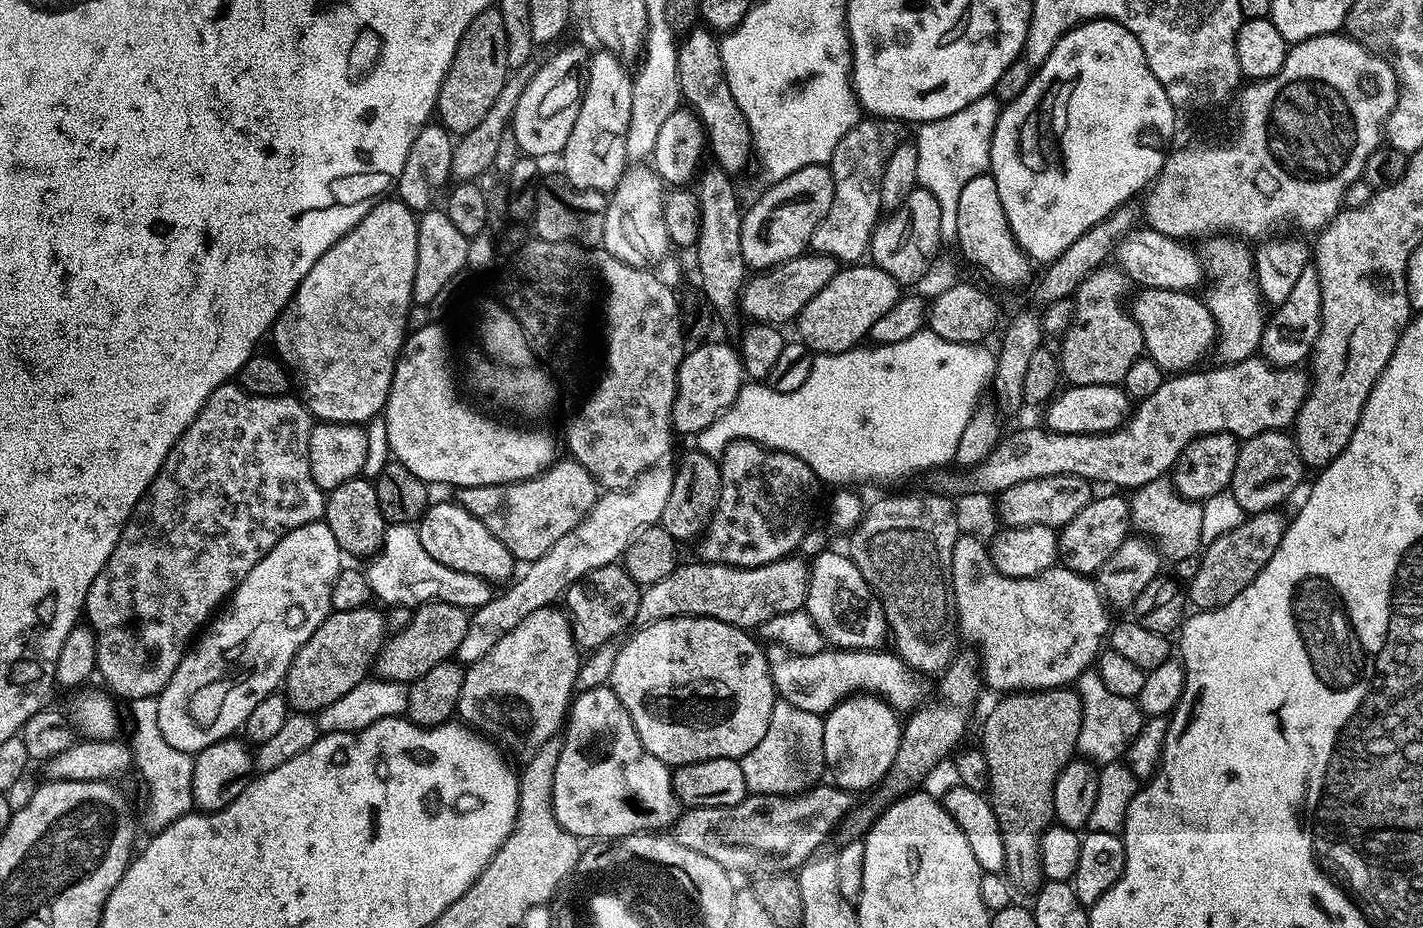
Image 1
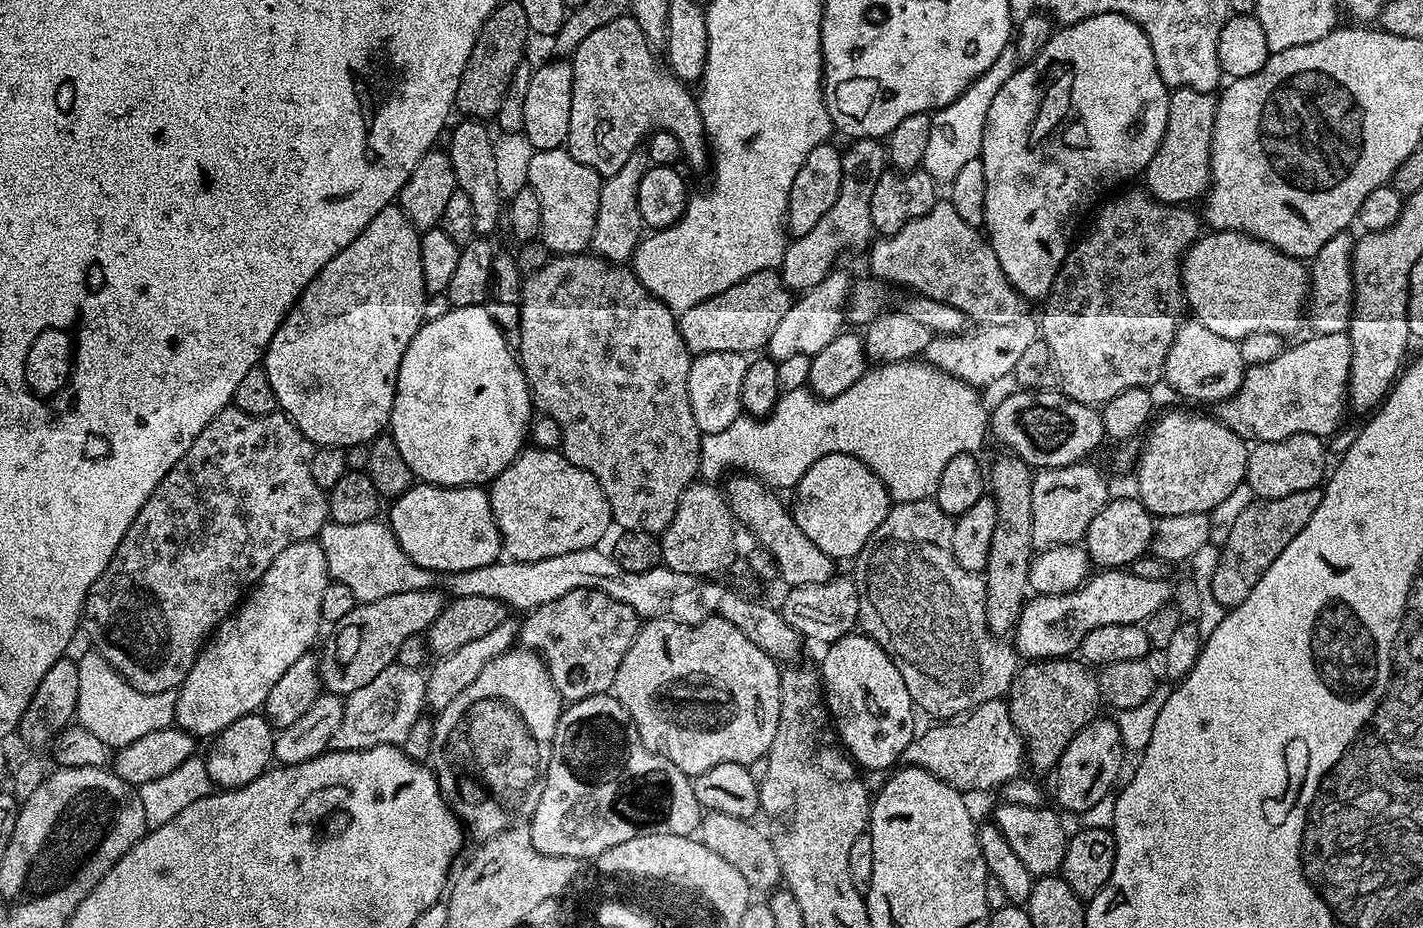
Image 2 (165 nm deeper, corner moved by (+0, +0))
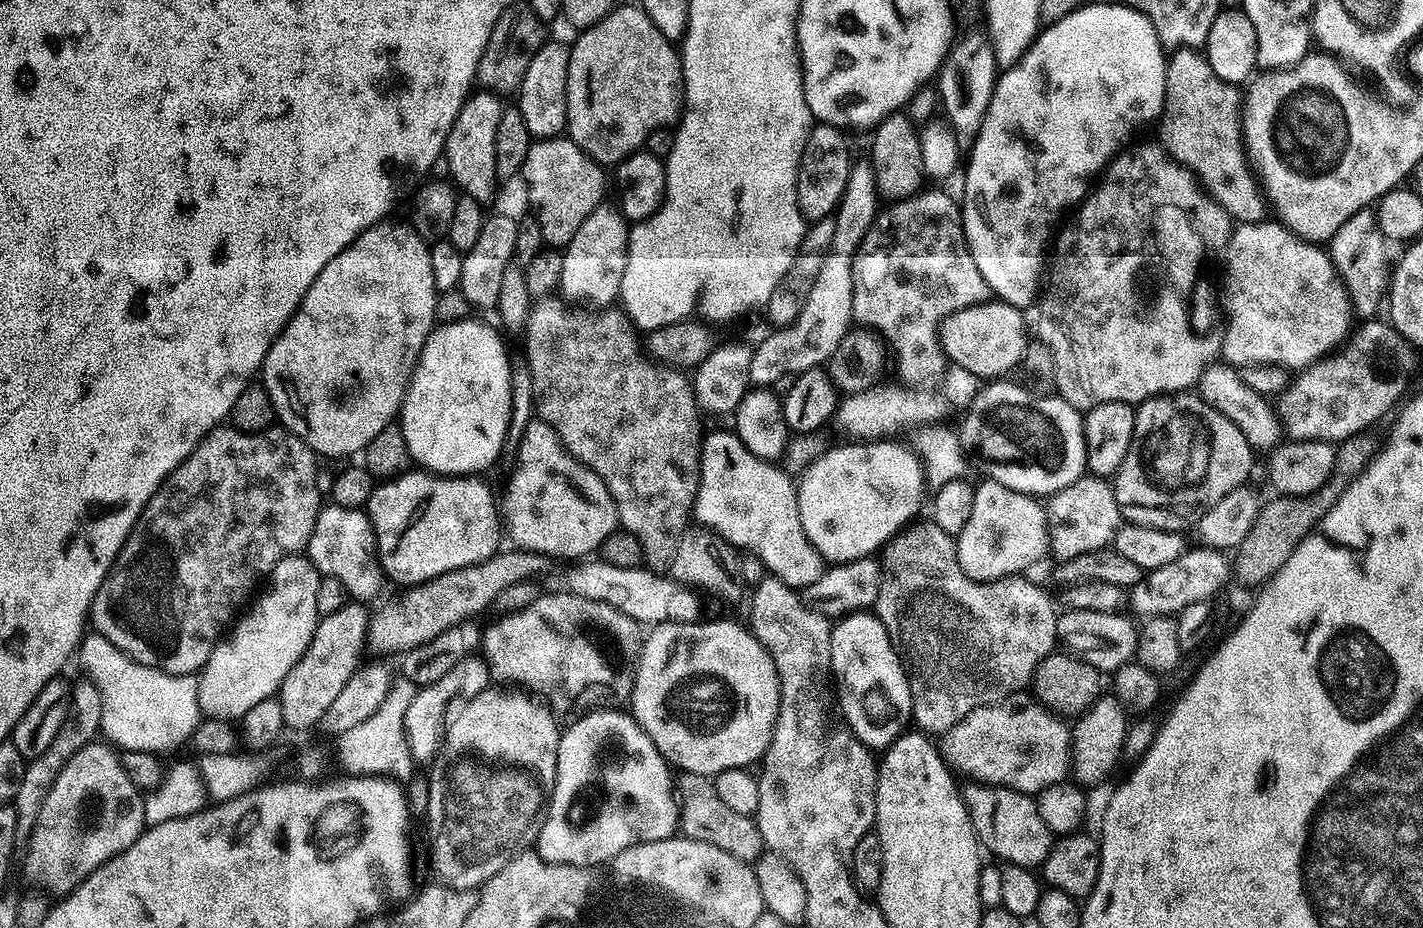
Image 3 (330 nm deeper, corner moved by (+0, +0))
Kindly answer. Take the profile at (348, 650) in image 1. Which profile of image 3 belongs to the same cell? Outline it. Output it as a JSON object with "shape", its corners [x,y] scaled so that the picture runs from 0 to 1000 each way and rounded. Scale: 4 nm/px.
{"shape":[[[349,594],[348,599],[333,610],[316,614],[308,623],[302,623],[298,629],[285,633],[279,647],[261,661],[258,697],[264,703],[287,703],[291,696],[297,696],[297,692],[302,692],[302,688],[308,688],[311,679],[316,679],[335,666],[348,647],[349,650],[358,631],[368,625],[379,625],[388,616],[389,600],[380,595],[354,594]]]}

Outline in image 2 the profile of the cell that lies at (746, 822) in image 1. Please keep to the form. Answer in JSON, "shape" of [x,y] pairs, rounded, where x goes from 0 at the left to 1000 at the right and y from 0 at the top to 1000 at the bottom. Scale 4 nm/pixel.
{"shape":[[[705,753],[687,760],[679,774],[656,781],[649,790],[642,792],[634,816],[636,824],[651,830],[677,856],[691,853],[694,849],[702,850],[708,841],[717,835],[717,827],[719,829],[721,823],[720,796],[713,782]]]}

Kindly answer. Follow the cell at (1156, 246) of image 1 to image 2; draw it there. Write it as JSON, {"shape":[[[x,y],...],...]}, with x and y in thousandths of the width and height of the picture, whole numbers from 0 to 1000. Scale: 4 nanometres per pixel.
{"shape":[[[852,249],[852,254],[844,253],[838,265],[831,276],[829,304],[832,308],[832,321],[836,333],[838,332],[840,344],[848,351],[848,356],[853,356],[853,360],[859,360],[859,364],[867,367],[875,366],[882,358],[892,358],[903,364],[907,364],[915,353],[915,342],[918,336],[918,324],[921,318],[921,293],[916,289],[913,279],[894,267],[874,250]]]}

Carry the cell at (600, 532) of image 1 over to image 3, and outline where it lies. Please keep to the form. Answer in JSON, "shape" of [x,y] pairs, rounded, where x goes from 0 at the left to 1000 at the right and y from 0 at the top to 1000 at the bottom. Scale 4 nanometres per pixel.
{"shape":[[[330,705],[327,711],[322,713],[322,718],[318,718],[312,730],[308,731],[308,735],[302,735],[302,739],[293,741],[291,756],[288,756],[288,761],[285,765],[285,778],[284,779],[284,791],[290,820],[303,821],[307,818],[313,788],[315,762],[317,761],[318,754],[326,750],[325,753],[330,755],[336,748],[344,745],[344,741],[344,721],[335,705]]]}

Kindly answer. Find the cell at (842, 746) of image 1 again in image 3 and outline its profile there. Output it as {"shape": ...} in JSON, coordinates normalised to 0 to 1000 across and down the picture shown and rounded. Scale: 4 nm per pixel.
{"shape":[[[610,657],[588,667],[585,672],[583,709],[590,769],[599,789],[613,808],[628,802],[641,776],[641,753],[638,726],[623,675]]]}

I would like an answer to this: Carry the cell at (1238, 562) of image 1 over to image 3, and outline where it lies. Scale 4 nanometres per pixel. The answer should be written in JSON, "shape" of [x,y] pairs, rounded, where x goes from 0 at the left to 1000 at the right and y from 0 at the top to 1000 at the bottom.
{"shape":[[[963,464],[955,466],[949,472],[941,475],[938,480],[939,492],[937,494],[937,506],[926,528],[921,532],[914,534],[900,534],[897,533],[897,539],[894,539],[888,544],[881,567],[878,569],[878,575],[873,580],[871,591],[867,595],[867,621],[874,629],[888,630],[892,625],[904,605],[907,597],[914,584],[925,571],[926,563],[932,558],[935,545],[943,537],[943,532],[950,520],[961,505],[961,500],[966,495],[968,488],[968,480],[964,471]]]}

